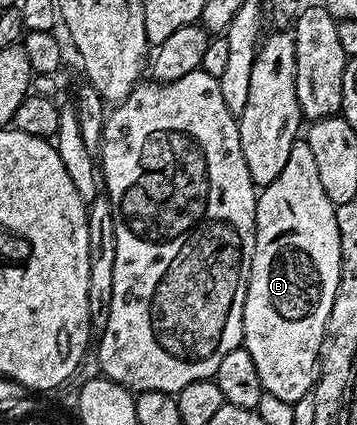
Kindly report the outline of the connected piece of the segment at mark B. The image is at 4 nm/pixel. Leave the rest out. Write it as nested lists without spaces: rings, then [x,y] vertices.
[[[297,140],[296,146],[290,151],[290,159],[286,159],[286,167],[282,167],[282,175],[274,179],[274,183],[263,186],[256,199],[256,242],[252,256],[252,270],[248,273],[248,290],[244,300],[244,339],[242,347],[250,351],[250,359],[254,359],[254,367],[258,367],[258,379],[262,379],[265,393],[275,398],[299,403],[304,396],[313,392],[318,376],[318,362],[322,357],[322,346],[326,341],[328,320],[334,307],[336,292],[340,286],[340,232],[336,222],[337,206],[326,199],[326,191],[322,191],[322,182],[318,179],[318,166],[314,164],[314,154],[310,151],[307,140]]]

